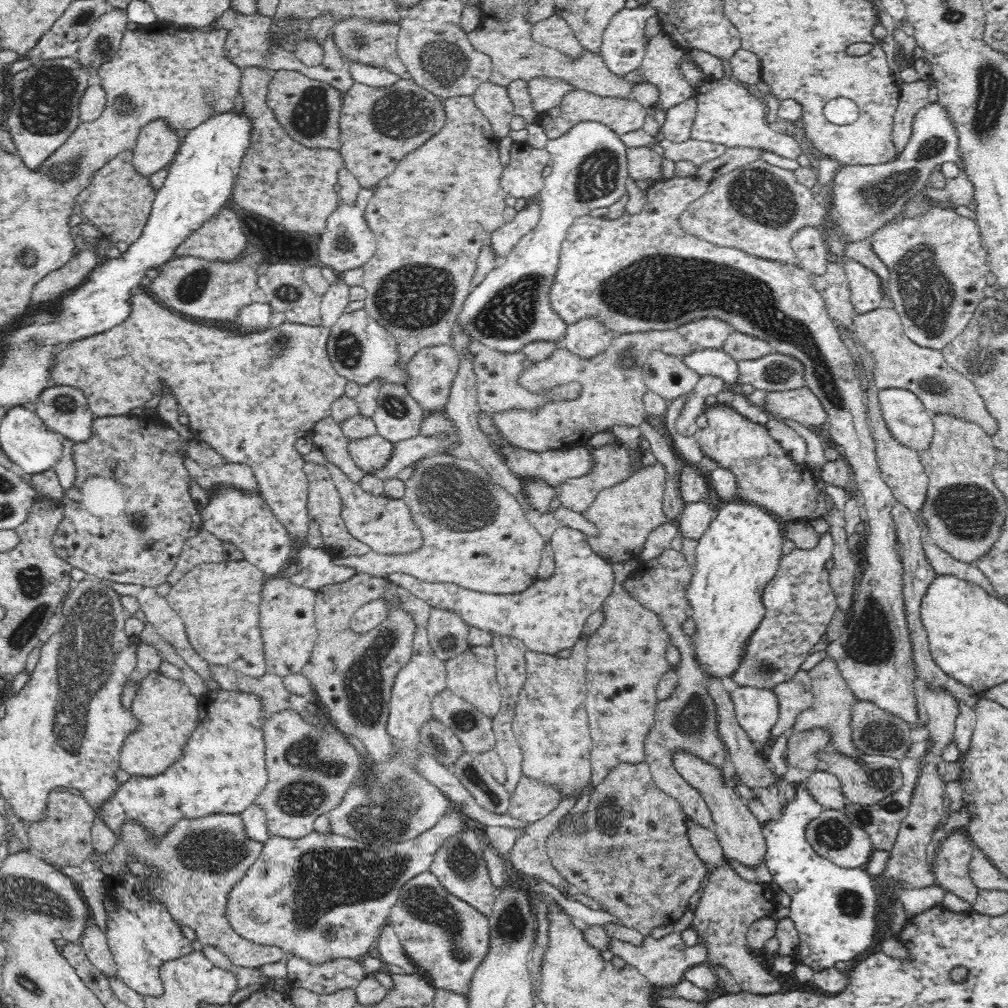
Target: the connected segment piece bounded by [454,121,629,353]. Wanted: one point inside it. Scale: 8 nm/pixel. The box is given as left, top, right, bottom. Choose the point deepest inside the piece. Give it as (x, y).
(510, 308)

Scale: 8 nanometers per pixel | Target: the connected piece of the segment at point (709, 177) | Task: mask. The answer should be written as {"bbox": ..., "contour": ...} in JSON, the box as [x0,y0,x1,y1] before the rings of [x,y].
{"bbox":[695,147,764,183],"contour":[[[732,147],[713,160],[703,162],[695,172],[695,177],[710,183],[714,178],[720,178],[732,170],[745,166],[748,163],[760,159],[764,152],[762,148]]]}

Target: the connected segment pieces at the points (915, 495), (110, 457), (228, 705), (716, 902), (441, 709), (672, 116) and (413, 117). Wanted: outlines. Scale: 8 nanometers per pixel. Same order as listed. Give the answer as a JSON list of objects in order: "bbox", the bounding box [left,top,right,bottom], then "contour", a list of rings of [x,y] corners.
[{"bbox":[868,389,929,514],"contour":[[[870,389],[868,393],[868,423],[870,424],[870,430],[874,443],[876,444],[875,454],[881,471],[881,476],[886,482],[886,485],[892,490],[894,499],[906,506],[912,514],[918,514],[927,500],[927,489],[929,486],[929,478],[922,462],[920,461],[920,452],[913,450],[912,448],[904,447],[904,444],[898,443],[884,421],[884,417],[881,413],[879,405],[878,389]]]},{"bbox":[53,415,203,587],"contour":[[[116,415],[107,417],[95,417],[92,424],[92,434],[88,441],[74,443],[72,446],[73,460],[76,466],[75,482],[70,490],[65,490],[62,505],[64,507],[63,519],[53,536],[53,545],[56,555],[62,558],[73,568],[86,572],[88,577],[104,579],[120,584],[136,584],[143,587],[157,587],[167,582],[167,576],[175,570],[181,550],[188,539],[196,536],[203,530],[203,517],[196,509],[197,504],[192,500],[189,493],[191,479],[184,465],[184,458],[188,453],[188,442],[180,437],[178,430],[167,427],[165,424],[155,422],[152,416],[145,415]]]},{"bbox":[99,691,269,838],"contour":[[[206,691],[199,699],[199,719],[187,738],[182,756],[162,774],[148,776],[130,775],[129,780],[119,784],[119,789],[99,808],[99,818],[118,837],[124,822],[141,822],[155,836],[160,838],[178,820],[196,819],[208,815],[239,815],[266,788],[269,774],[265,765],[265,740],[263,724],[267,716],[262,703],[255,694],[240,691]]]},{"bbox":[686,817,782,995],"contour":[[[690,817],[686,818],[686,827],[694,851],[704,860],[708,869],[704,887],[692,903],[695,915],[690,926],[698,935],[697,942],[707,948],[707,964],[724,964],[742,991],[753,995],[780,992],[782,984],[761,966],[747,945],[747,933],[752,923],[775,912],[775,893],[769,885],[744,880],[733,870],[713,829],[703,827]]]},{"bbox":[432,688,496,754],"contour":[[[448,688],[436,694],[432,700],[432,712],[434,718],[459,738],[466,752],[476,754],[494,748],[496,739],[492,719]]]},{"bbox":[661,97,697,142],"contour":[[[690,97],[685,105],[670,108],[661,128],[664,138],[672,142],[686,142],[691,138],[691,128],[697,115],[696,97]]]},{"bbox":[338,77,446,189],"contour":[[[407,77],[383,88],[355,82],[342,97],[338,122],[339,151],[345,167],[356,177],[362,189],[374,188],[383,178],[390,176],[404,156],[440,132],[446,122],[441,99]]]}]

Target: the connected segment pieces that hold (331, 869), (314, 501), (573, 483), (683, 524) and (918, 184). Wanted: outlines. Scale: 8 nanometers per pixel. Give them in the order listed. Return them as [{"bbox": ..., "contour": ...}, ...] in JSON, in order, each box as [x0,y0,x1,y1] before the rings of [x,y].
[{"bbox":[227,805,465,966],"contour":[[[451,805],[430,830],[416,838],[391,845],[361,843],[347,836],[316,831],[297,839],[268,838],[260,856],[237,880],[228,894],[227,918],[234,932],[256,944],[284,950],[286,956],[298,956],[315,966],[335,958],[363,960],[386,926],[392,908],[399,900],[404,884],[419,874],[429,872],[435,852],[450,836],[465,831],[464,814]]]},{"bbox":[304,463,371,557],"contour":[[[316,463],[304,464],[304,473],[308,477],[309,492],[307,500],[308,516],[312,518],[314,522],[318,522],[319,529],[323,543],[325,545],[324,550],[328,555],[334,557],[348,557],[348,556],[360,556],[367,554],[371,551],[368,545],[360,542],[357,538],[354,538],[350,533],[345,522],[341,518],[342,499],[336,489],[335,481],[332,480],[332,473],[328,471],[325,465]]]},{"bbox":[558,440,642,513],"contour":[[[620,440],[614,441],[612,444],[605,444],[601,448],[594,448],[593,458],[595,459],[595,468],[590,474],[580,476],[580,478],[567,478],[566,482],[559,486],[558,496],[562,507],[582,513],[596,500],[596,496],[606,488],[612,488],[620,482],[634,475],[632,471],[632,460],[640,459],[642,456],[642,448],[638,448],[632,455],[626,444]]]},{"bbox":[675,501,713,540],"contour":[[[709,501],[686,503],[679,518],[675,521],[679,536],[698,540],[713,520]]]},{"bbox":[824,101,960,258],"contour":[[[938,101],[925,104],[920,107],[914,115],[912,121],[912,132],[909,136],[907,145],[903,151],[892,159],[890,162],[875,165],[841,165],[833,176],[833,188],[827,195],[830,207],[833,214],[836,215],[836,222],[828,228],[824,228],[824,234],[827,248],[830,256],[842,258],[845,255],[844,241],[840,239],[840,234],[847,236],[851,242],[858,242],[858,240],[869,239],[872,234],[879,228],[884,227],[896,219],[904,210],[904,204],[919,194],[928,184],[930,174],[935,169],[938,169],[945,162],[960,162],[960,153],[958,153],[958,135],[956,135],[956,127],[950,121],[948,109]]]}]

